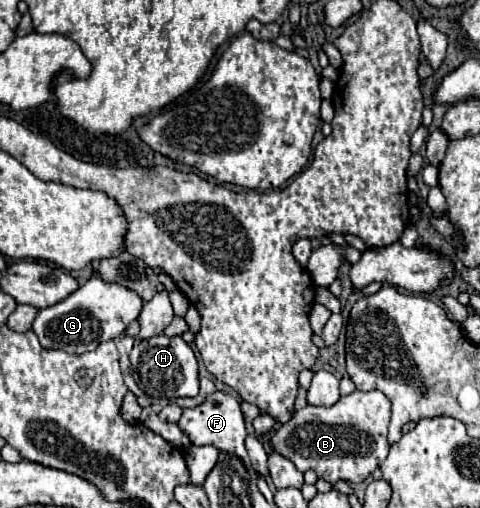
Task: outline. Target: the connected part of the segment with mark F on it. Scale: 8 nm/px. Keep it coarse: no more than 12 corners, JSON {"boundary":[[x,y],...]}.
{"boundary":[[223,391],[185,409],[179,429],[191,445],[241,457],[247,469],[245,419]]}

